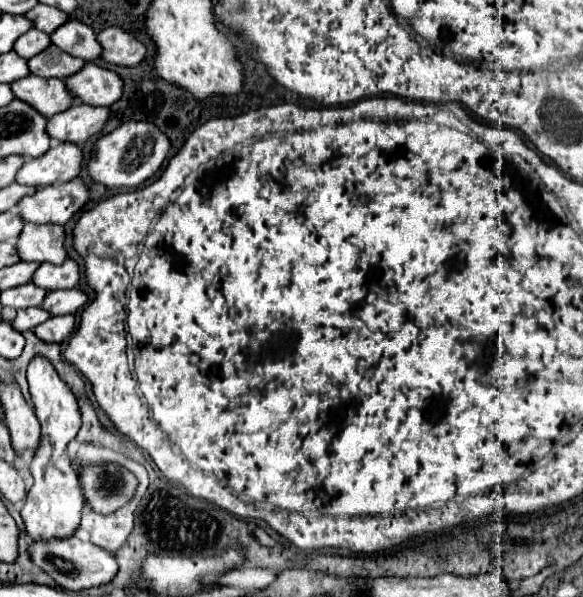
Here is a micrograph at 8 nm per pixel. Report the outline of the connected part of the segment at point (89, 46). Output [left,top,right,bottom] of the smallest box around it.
[50,18,102,60]

